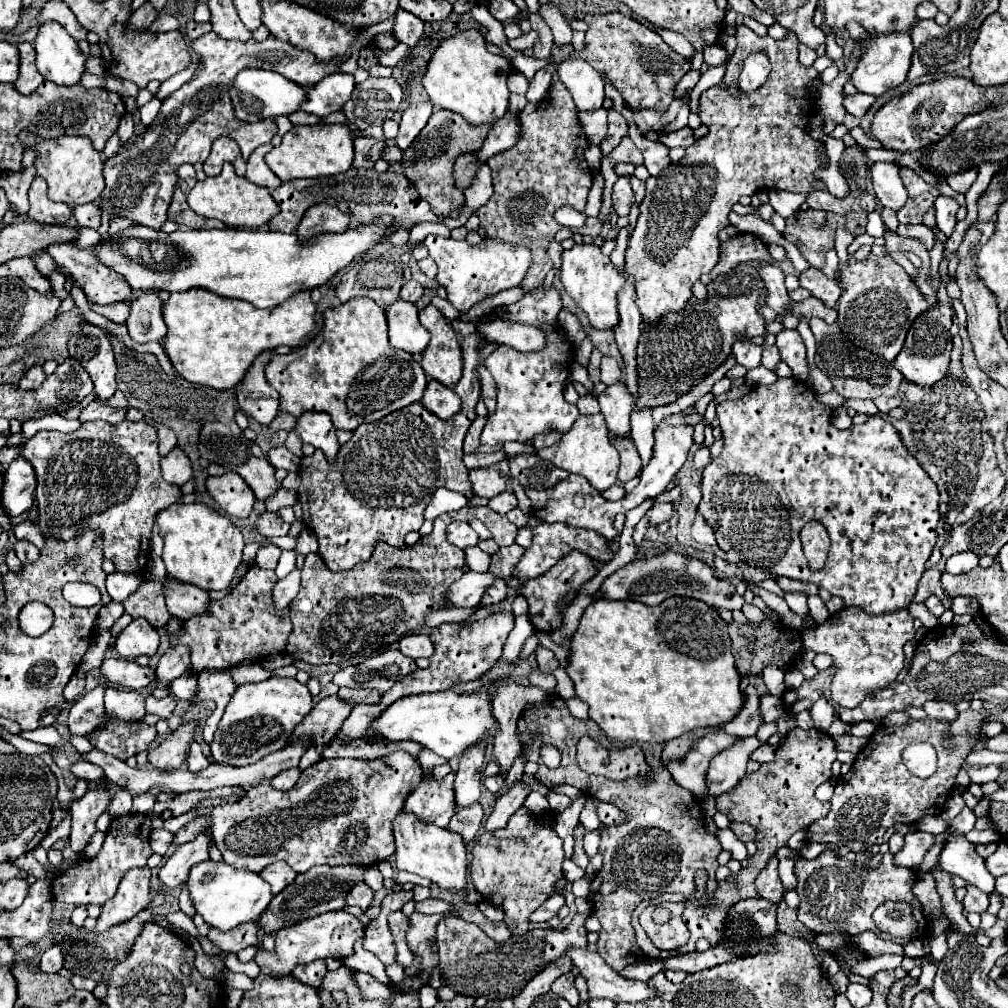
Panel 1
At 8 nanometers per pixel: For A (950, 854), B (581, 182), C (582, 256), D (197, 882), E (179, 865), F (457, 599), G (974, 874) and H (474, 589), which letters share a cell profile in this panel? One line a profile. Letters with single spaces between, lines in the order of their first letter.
A G
B
C
D
E
F H

